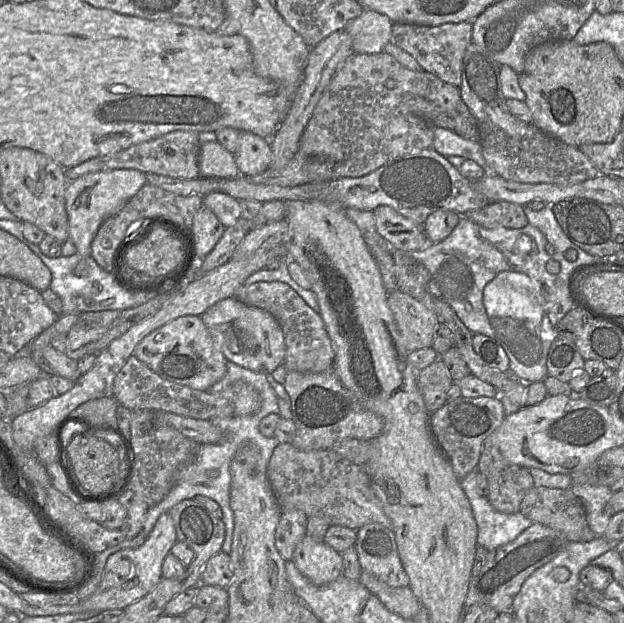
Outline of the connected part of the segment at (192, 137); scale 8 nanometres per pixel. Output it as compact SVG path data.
M173 131L117 153L98 156L76 166L66 168L65 175L68 181L73 181L89 173L114 169L134 169L145 174L154 173L173 178L196 179L200 176L199 150L201 144L198 137L198 133L194 131Z

